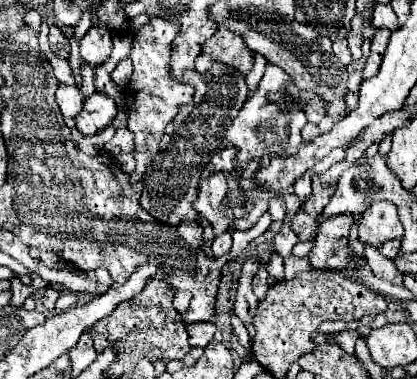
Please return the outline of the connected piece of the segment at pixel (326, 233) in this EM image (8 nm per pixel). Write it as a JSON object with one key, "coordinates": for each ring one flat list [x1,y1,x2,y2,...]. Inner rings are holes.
{"coordinates":[[339,215,339,219,329,219,327,223,323,223,323,227,319,227,317,237,313,241,313,249,307,255,309,265,313,269,341,269,345,265,345,261,351,255,349,244,351,223,353,223,353,215]]}

